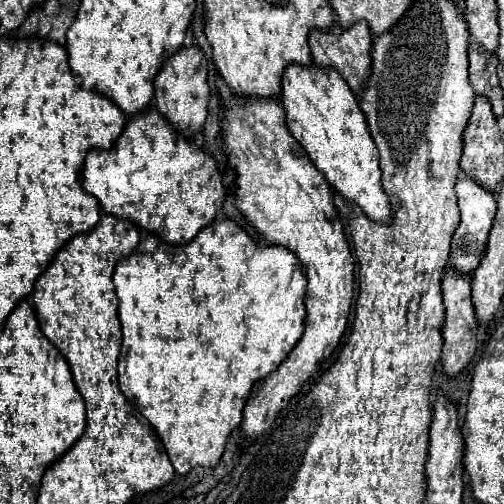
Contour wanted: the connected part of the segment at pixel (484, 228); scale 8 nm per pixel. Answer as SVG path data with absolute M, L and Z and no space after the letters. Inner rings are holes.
M463 171L459 173L457 177L457 185L455 185L455 193L457 193L457 199L459 199L459 209L461 209L461 223L453 235L453 241L451 241L451 261L449 265L463 273L463 275L469 275L477 269L483 253L485 253L485 247L487 247L487 235L491 231L491 225L493 225L493 219L495 219L495 211L497 211L497 203L495 203L495 197L493 193L489 193L487 189L483 189L479 183L471 181Z

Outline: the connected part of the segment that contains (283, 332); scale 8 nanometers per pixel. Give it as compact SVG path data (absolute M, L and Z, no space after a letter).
M221 219L205 227L189 245L167 245L155 235L145 235L135 251L123 259L113 275L115 283L115 293L119 299L119 321L121 321L121 331L123 331L123 343L121 343L121 355L119 355L119 387L125 393L129 403L139 405L141 415L153 425L155 433L159 435L169 461L173 463L175 471L179 475L187 475L191 467L201 465L201 467L215 467L225 451L227 437L231 435L233 429L241 425L243 419L243 407L247 403L251 387L267 377L271 371L279 367L279 363L289 355L289 351L297 345L297 341L303 335L303 323L305 323L305 277L301 273L301 263L299 259L289 253L285 247L273 247L265 245L263 249L233 221Z

